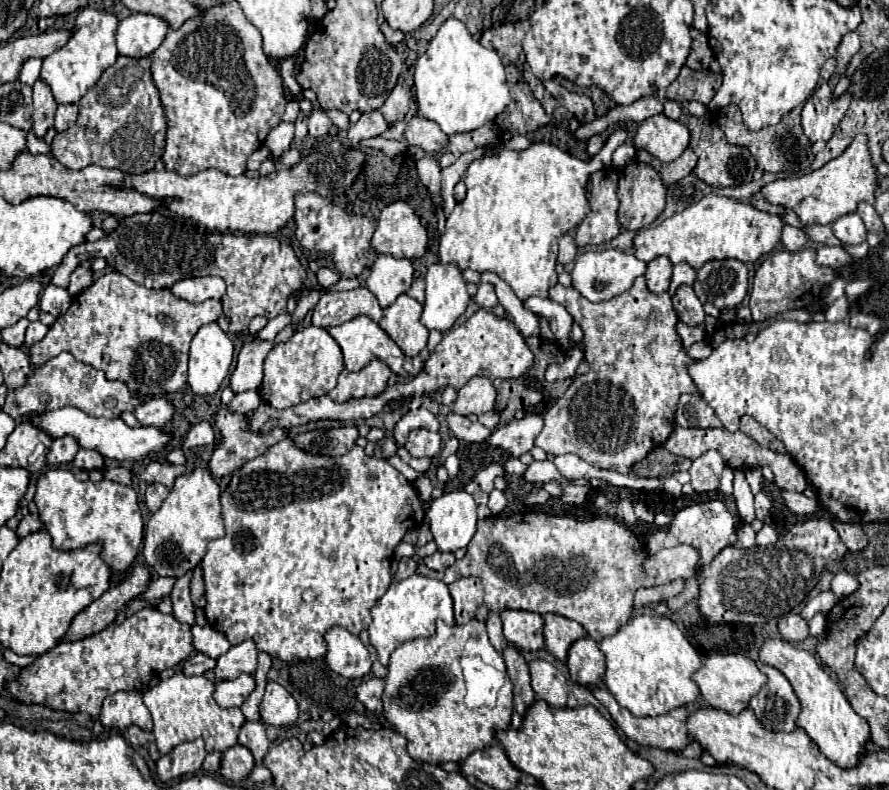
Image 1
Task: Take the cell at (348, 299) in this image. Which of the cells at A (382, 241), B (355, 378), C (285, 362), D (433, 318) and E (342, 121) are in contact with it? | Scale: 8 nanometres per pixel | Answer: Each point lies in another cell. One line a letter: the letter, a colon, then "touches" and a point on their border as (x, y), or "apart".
A: apart
B: apart
C: touches (319, 326)
D: apart
E: apart

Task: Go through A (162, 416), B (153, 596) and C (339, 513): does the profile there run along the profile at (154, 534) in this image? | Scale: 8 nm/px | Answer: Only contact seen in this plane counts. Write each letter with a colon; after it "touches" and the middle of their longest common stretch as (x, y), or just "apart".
A: apart
B: touches (165, 576)
C: touches (223, 525)

